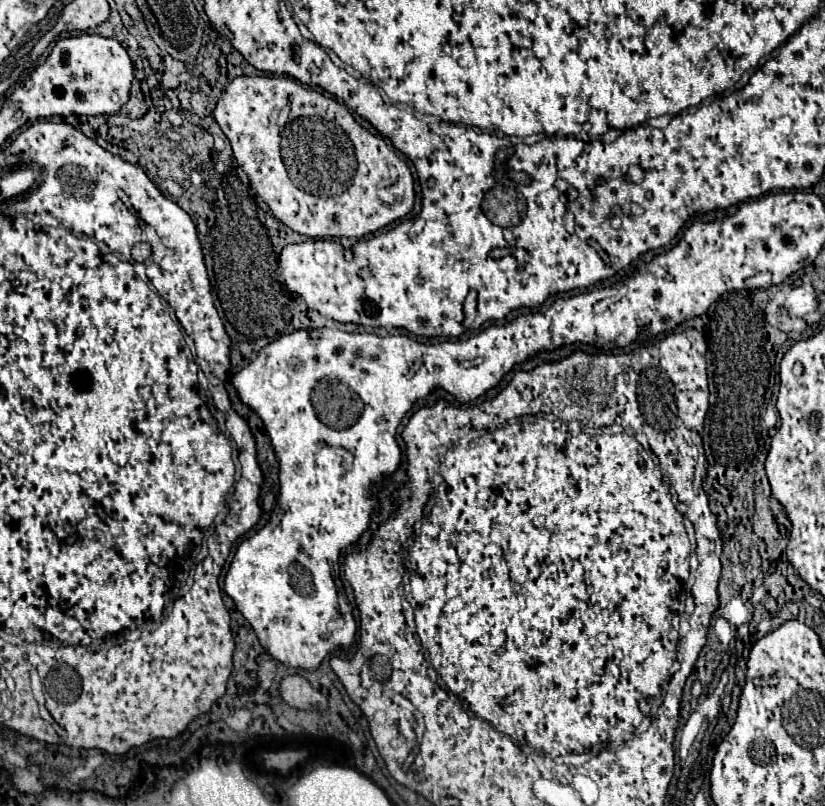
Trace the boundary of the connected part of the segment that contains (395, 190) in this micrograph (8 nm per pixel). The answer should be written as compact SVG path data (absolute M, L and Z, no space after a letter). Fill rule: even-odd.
M238 76L214 108L214 118L230 140L234 158L248 174L252 188L268 204L272 214L298 234L308 238L368 236L402 216L414 206L414 180L402 156L388 148L382 136L362 128L348 108L326 98L288 76ZM316 116L316 120L296 120Z

